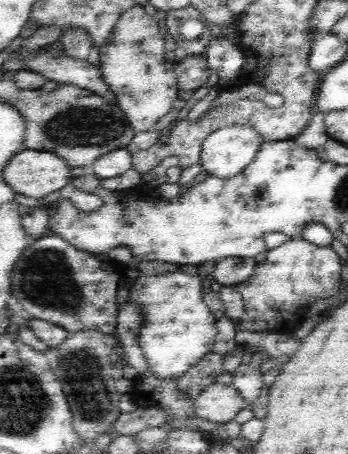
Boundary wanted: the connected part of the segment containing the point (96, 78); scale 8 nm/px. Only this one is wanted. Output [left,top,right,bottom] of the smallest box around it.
[26,50,117,103]

